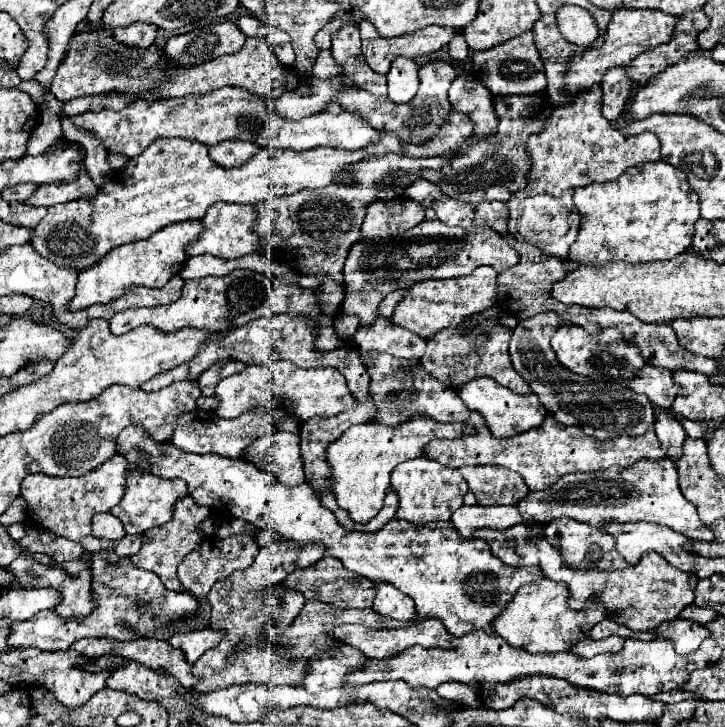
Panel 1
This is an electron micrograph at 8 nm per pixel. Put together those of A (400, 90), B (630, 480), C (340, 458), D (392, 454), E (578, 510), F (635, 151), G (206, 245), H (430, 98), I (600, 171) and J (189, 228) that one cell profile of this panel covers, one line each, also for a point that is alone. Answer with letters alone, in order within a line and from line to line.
A
B E
C D
F I
G
H
J

